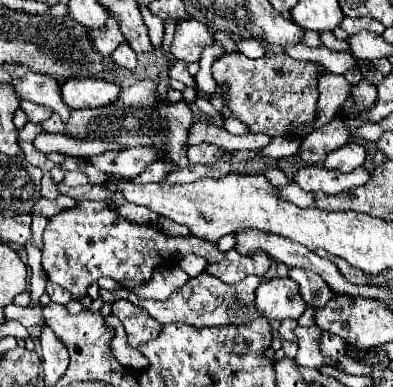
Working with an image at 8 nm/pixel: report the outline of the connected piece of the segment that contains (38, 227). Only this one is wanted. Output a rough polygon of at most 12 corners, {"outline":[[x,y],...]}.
{"outline":[[41,213],[33,215],[33,241],[43,247],[43,235],[47,217]]}

